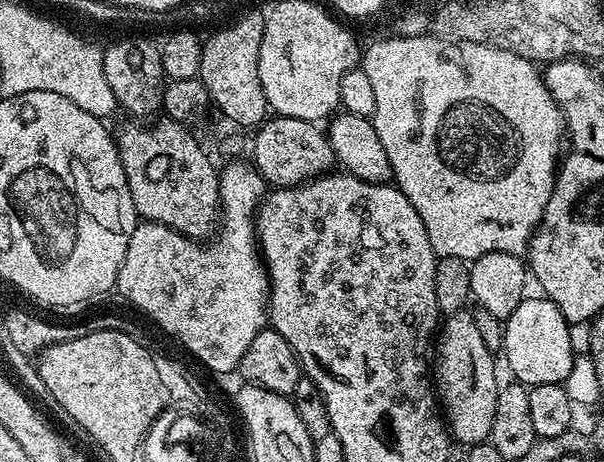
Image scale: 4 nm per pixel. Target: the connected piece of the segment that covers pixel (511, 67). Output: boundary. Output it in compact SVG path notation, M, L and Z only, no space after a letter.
M432 32L410 34L408 37L386 37L371 43L369 47L366 45L363 50L363 69L371 80L371 88L375 88L375 112L372 121L387 150L393 169L392 181L403 192L403 196L411 200L415 212L419 212L419 220L423 220L423 228L427 228L431 248L437 253L438 259L461 257L472 260L487 252L524 255L529 249L534 230L541 223L547 200L551 200L559 169L559 155L563 150L563 135L566 133L565 118L555 104L551 92L545 87L542 71L534 63L523 60L523 56L515 56L515 52L507 52L503 48L487 44L458 42L456 38L439 38Z

